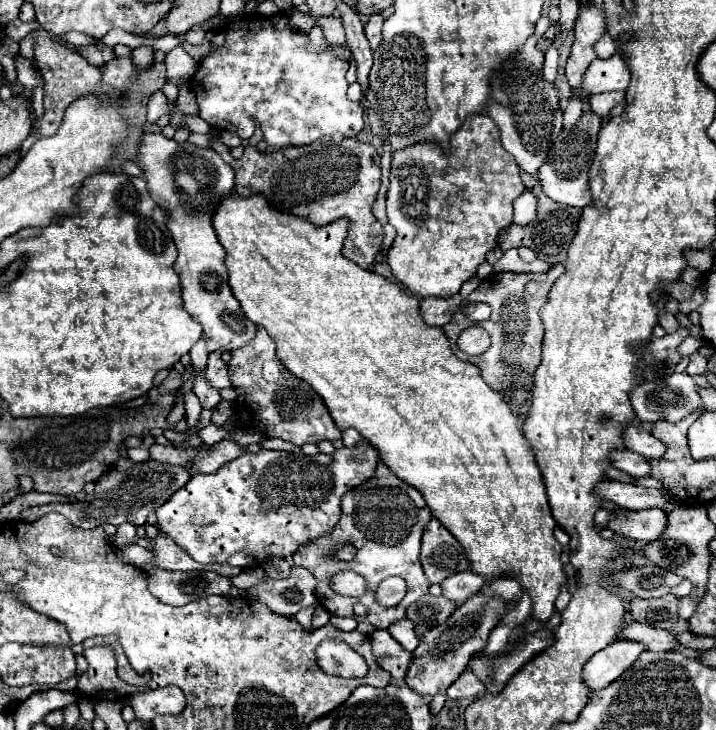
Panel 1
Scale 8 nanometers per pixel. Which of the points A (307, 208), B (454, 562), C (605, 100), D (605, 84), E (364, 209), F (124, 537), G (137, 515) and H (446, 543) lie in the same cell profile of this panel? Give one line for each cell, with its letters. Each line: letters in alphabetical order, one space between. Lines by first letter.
A E
B H
C
D
F
G

